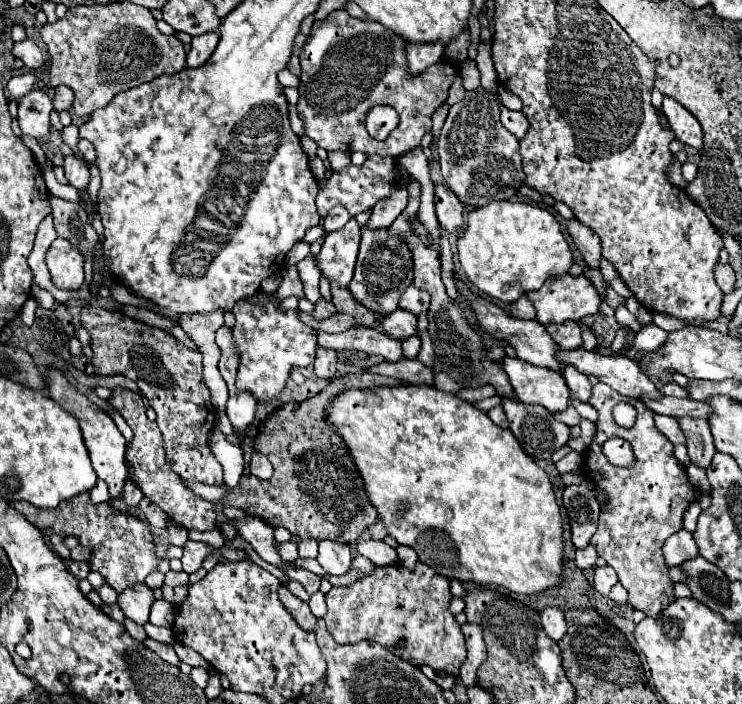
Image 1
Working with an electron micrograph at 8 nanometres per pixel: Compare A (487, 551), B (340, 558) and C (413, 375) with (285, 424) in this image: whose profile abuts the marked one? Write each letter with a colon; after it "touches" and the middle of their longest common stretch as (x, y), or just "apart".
A: touches (346, 442)
B: touches (334, 541)
C: touches (387, 376)

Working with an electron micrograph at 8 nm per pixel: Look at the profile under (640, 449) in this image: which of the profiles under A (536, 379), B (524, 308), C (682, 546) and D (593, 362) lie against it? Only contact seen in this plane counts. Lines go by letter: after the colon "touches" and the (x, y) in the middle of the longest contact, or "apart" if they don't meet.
A: apart
B: apart
C: touches (663, 545)
D: touches (619, 392)

